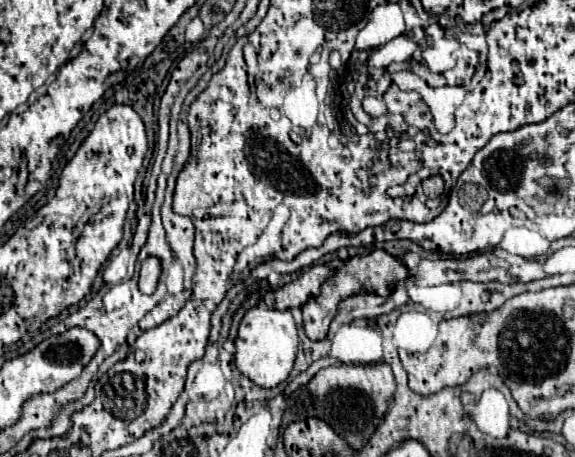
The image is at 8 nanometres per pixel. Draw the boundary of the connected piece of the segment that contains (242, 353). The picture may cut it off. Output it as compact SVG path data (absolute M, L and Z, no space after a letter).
M258 304L250 308L238 328L236 338L236 366L238 370L250 378L260 388L274 388L280 382L284 382L294 366L296 360L296 348L298 348L298 334L296 324L290 314L290 310L270 310L264 308L264 304Z

